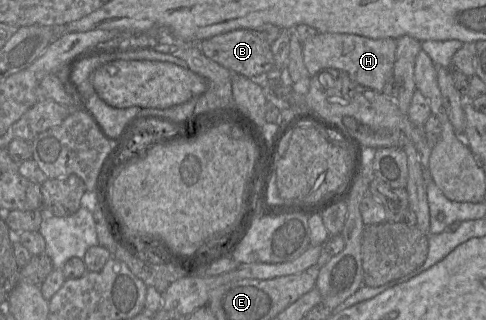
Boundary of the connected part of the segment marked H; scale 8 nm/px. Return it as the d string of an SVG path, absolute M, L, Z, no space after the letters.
M318 33L302 44L303 61L312 76L325 69L343 71L355 83L382 92L386 82L393 77L396 58L396 40L372 39L349 33Z

